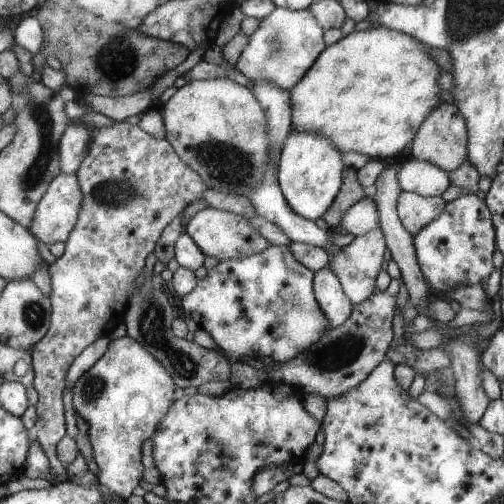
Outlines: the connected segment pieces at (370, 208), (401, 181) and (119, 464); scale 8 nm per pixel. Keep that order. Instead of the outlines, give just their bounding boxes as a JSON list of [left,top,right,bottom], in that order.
[[335,194,380,237],[397,159,451,197],[71,335,174,500]]

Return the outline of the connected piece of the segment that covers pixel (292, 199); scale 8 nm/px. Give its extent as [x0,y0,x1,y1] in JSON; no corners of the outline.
[277,128,346,222]

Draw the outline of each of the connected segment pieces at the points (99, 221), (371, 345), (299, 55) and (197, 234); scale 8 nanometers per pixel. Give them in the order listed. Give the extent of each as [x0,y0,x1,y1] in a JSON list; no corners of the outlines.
[[30,121,210,485],[266,279,402,399],[235,7,326,90],[184,207,271,261]]

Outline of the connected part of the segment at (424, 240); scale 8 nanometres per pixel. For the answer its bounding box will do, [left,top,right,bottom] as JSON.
[413,193,496,293]

